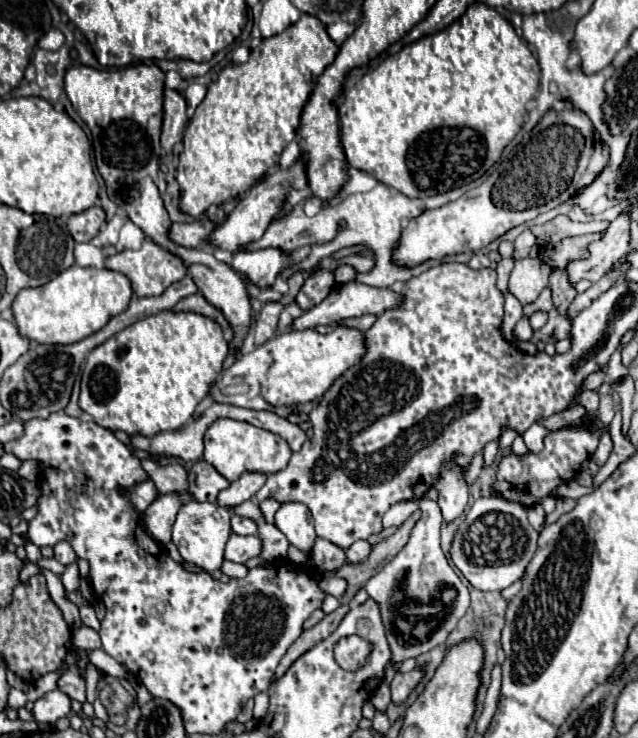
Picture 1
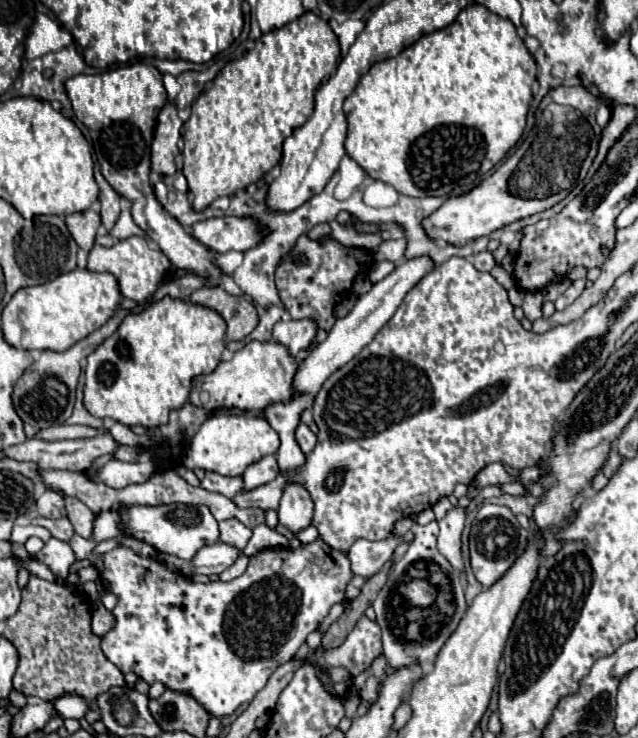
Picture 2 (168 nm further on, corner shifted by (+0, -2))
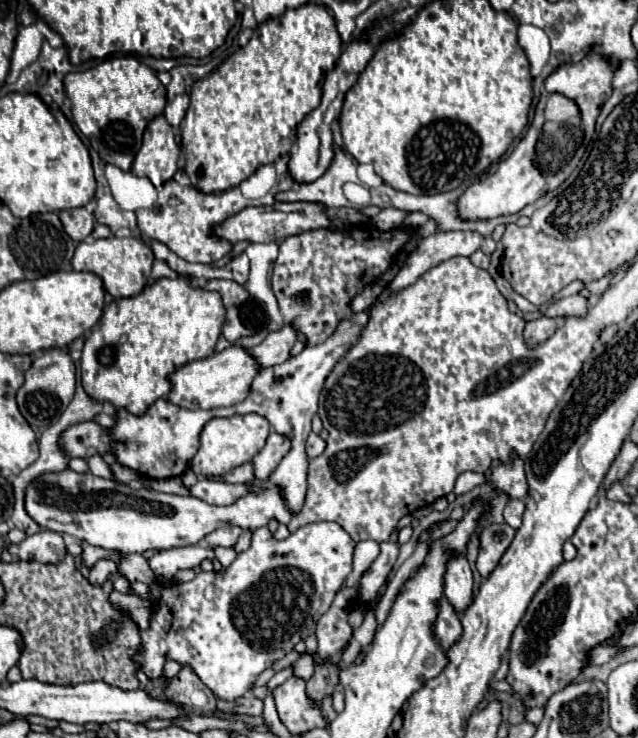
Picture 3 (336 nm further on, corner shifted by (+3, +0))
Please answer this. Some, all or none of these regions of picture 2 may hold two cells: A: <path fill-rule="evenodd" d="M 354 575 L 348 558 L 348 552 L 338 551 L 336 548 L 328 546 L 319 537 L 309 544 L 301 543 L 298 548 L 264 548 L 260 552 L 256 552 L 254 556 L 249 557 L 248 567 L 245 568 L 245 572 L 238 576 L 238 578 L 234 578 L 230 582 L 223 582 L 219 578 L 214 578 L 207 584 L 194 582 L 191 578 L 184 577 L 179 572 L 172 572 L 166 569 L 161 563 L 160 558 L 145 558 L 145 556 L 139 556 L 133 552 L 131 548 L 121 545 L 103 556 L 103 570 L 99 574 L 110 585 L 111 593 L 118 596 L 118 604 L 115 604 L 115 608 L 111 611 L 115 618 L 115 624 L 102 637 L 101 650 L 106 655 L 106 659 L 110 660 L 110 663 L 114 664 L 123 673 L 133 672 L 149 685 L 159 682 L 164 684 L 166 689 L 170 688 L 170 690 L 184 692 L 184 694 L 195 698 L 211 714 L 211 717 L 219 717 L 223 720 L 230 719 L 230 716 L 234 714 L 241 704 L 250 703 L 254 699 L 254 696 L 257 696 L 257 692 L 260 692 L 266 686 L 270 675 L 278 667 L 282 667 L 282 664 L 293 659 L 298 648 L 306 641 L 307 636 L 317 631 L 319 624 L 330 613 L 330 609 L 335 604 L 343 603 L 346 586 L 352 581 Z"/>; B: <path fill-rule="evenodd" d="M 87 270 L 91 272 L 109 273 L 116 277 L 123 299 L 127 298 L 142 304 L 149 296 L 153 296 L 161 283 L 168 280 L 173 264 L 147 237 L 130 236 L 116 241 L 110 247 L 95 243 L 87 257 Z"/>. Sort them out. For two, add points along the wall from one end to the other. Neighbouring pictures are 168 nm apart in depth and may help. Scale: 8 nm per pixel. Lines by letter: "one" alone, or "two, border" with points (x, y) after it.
A: one
B: one

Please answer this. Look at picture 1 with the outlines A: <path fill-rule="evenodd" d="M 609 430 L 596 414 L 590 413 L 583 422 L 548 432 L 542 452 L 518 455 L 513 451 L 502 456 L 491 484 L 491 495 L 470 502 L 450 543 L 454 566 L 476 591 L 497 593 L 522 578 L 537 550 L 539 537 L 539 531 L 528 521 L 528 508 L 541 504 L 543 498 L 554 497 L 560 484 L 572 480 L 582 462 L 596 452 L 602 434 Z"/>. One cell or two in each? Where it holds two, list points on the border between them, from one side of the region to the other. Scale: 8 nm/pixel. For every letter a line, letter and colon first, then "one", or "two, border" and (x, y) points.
A: two, border (490, 495), (501, 496), (510, 501), (521, 503), (527, 508)

